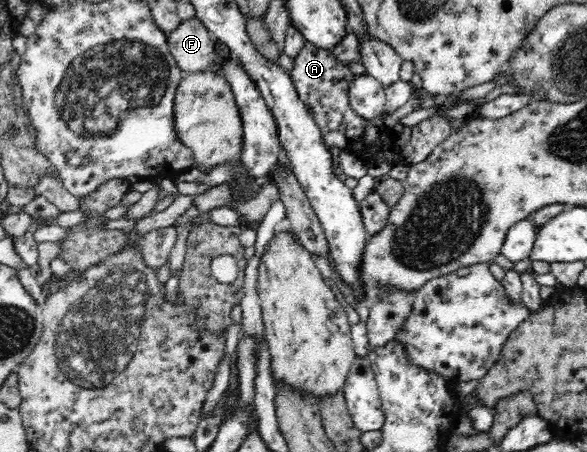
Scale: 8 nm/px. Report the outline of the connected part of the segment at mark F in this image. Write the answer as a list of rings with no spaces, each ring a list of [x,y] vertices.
[[[197,16],[188,18],[172,30],[167,41],[169,55],[183,72],[210,72],[213,63],[222,65],[221,46]]]

